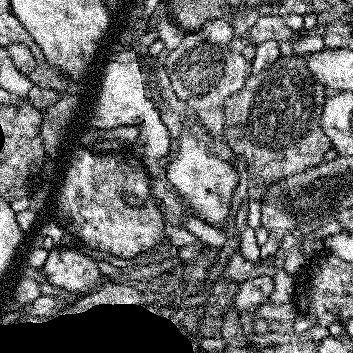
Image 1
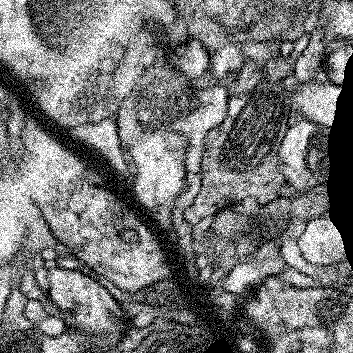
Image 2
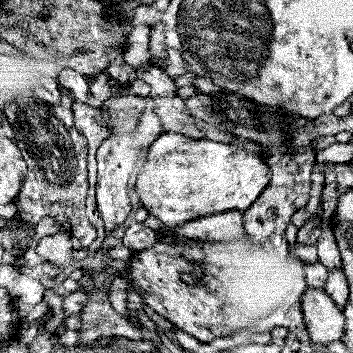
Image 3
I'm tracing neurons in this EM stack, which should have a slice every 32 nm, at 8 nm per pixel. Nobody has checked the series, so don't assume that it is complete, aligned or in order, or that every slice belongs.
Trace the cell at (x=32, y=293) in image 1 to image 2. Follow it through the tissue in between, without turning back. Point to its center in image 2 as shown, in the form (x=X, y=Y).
(x=34, y=311)

